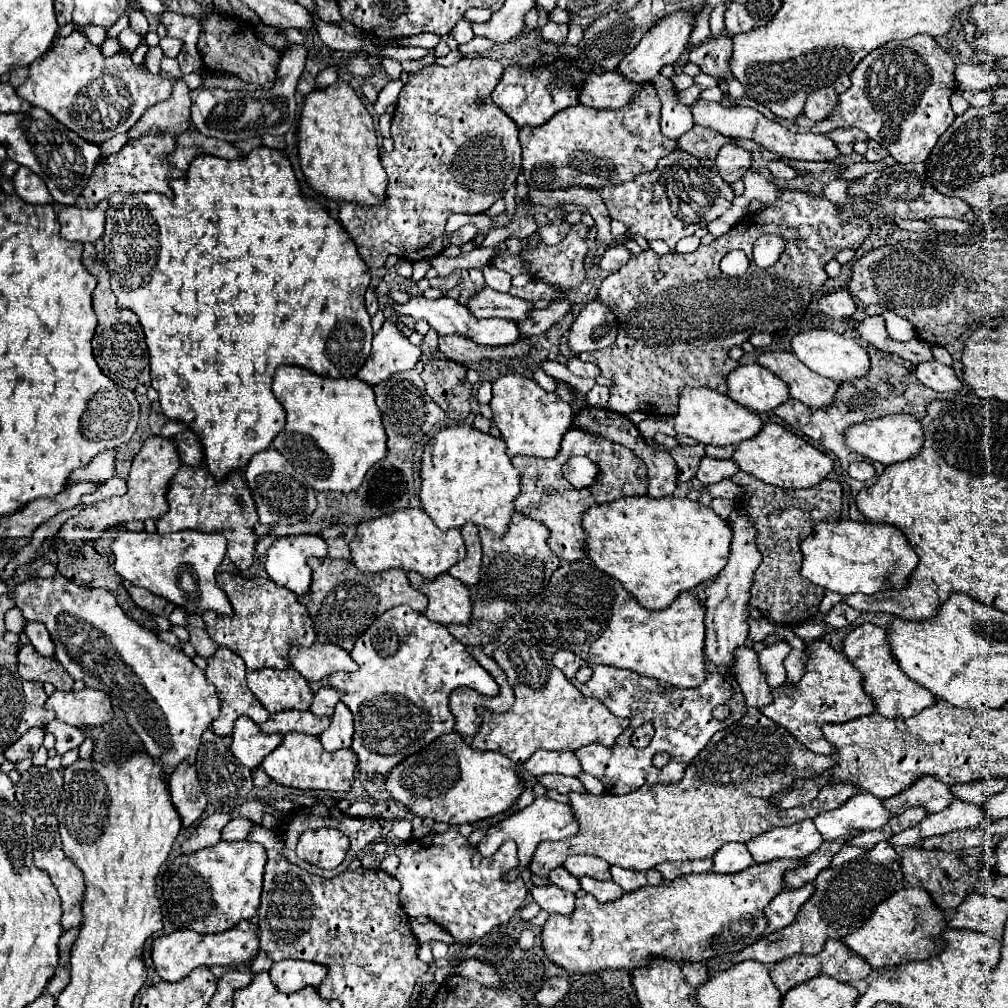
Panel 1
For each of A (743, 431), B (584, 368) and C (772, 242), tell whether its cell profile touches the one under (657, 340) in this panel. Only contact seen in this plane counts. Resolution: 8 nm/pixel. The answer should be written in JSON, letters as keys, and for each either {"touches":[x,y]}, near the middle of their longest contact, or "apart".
{"A":{"touches":[695,387]},"B":{"touches":[595,366]},"C":{"touches":[779,257]}}

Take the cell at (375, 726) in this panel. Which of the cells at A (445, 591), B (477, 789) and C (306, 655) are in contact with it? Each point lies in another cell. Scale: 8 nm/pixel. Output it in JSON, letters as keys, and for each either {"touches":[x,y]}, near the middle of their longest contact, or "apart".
{"A":{"touches":[434,621]},"B":{"touches":[419,750]},"C":{"touches":[345,671]}}

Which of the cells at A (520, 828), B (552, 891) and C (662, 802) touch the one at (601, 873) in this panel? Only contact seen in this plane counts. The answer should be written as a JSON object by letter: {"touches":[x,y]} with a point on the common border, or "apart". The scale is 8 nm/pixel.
{"A":"apart","B":"apart","C":{"touches":[590,855]}}

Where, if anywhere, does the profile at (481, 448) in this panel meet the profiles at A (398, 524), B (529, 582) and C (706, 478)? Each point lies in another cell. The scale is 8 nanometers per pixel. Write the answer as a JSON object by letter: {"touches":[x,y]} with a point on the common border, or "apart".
{"A":{"touches":[436,525]},"B":{"touches":[494,531]},"C":"apart"}

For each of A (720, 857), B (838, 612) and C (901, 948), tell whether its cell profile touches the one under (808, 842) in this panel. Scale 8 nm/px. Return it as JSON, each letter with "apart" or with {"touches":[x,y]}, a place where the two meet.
{"A":{"touches":[750,852]},"B":"apart","C":"apart"}

